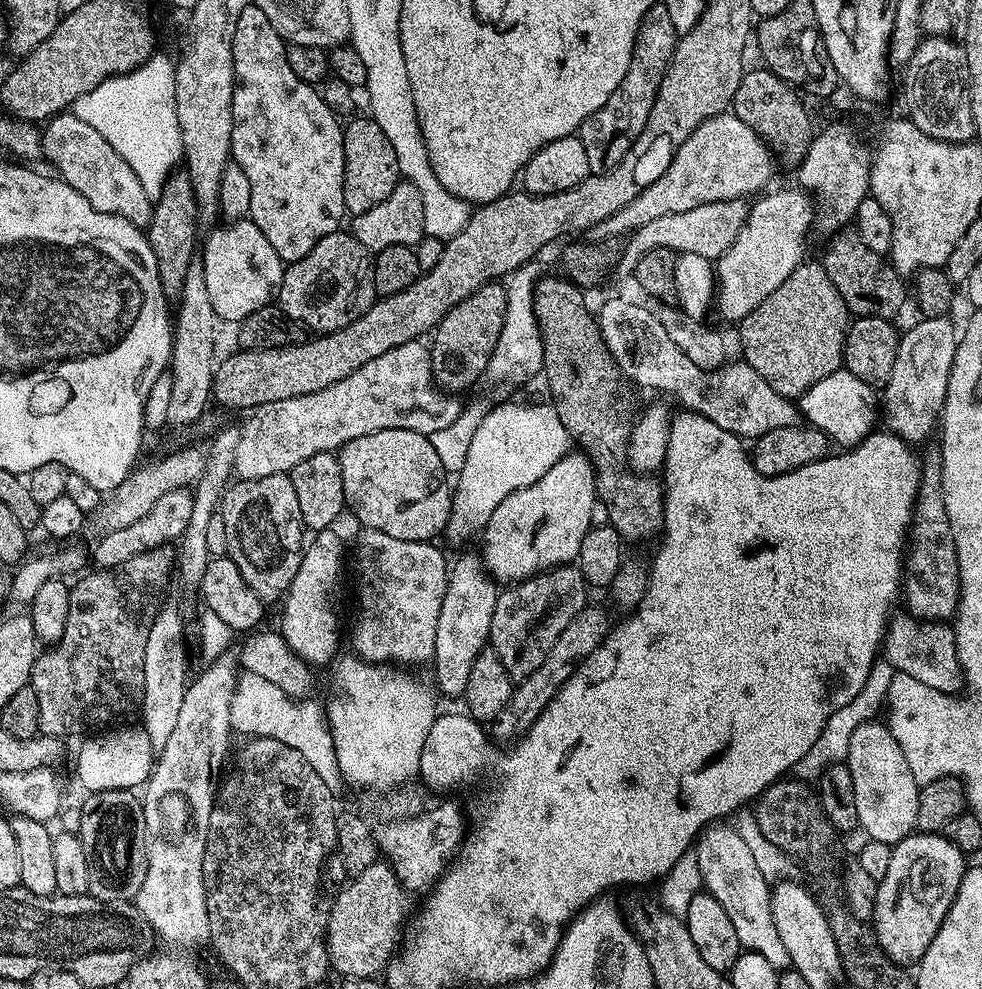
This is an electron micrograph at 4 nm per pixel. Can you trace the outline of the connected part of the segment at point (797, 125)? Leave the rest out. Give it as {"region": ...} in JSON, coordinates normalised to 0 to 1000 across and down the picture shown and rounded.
{"region":[[[763,70],[759,72],[758,78],[754,81],[752,91],[743,106],[743,112],[746,117],[760,123],[760,127],[764,127],[764,131],[768,131],[768,135],[774,138],[774,141],[792,159],[793,165],[795,162],[798,166],[814,168],[829,139],[827,121],[823,118],[823,109],[815,100],[817,97],[812,90],[782,70]]]}

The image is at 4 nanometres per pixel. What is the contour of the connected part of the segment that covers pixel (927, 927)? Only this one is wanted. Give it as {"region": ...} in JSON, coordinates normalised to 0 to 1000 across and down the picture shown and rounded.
{"region":[[[933,841],[911,853],[906,863],[906,877],[892,896],[892,911],[886,931],[886,937],[892,943],[892,950],[910,974],[918,977],[936,976],[943,961],[947,961],[947,952],[951,952],[951,944],[955,944],[976,904],[976,896],[984,881],[982,870],[983,862],[978,861],[976,855],[971,855],[971,851],[952,841]]]}

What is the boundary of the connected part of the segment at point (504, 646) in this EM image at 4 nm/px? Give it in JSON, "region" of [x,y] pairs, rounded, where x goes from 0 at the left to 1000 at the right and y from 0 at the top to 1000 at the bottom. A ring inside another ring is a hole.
{"region":[[[571,570],[568,574],[557,574],[555,578],[538,586],[518,590],[506,602],[497,645],[500,658],[505,660],[522,689],[535,688],[540,681],[544,681],[544,677],[548,677],[548,673],[552,673],[552,669],[556,669],[556,661],[560,661],[560,653],[568,649],[568,641],[572,641],[572,637],[576,637],[576,633],[580,633],[580,629],[596,615],[595,598],[595,581],[591,579],[590,573]]]}

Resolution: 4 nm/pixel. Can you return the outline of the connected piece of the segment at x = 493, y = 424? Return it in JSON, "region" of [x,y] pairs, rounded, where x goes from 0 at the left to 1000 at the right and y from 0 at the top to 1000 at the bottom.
{"region":[[[557,407],[509,408],[506,413],[505,411],[498,412],[493,425],[484,436],[483,443],[480,444],[474,470],[466,478],[468,486],[465,489],[463,486],[460,498],[460,519],[451,541],[456,542],[458,549],[464,550],[468,542],[477,542],[480,538],[488,539],[499,526],[499,520],[503,520],[507,508],[511,508],[511,504],[523,499],[523,495],[532,495],[548,487],[548,483],[552,483],[552,479],[556,479],[556,475],[560,475],[560,471],[564,471],[564,467],[578,460],[579,456],[580,446],[576,431],[572,431],[568,419]]]}

